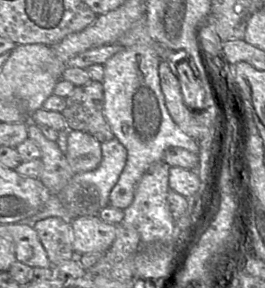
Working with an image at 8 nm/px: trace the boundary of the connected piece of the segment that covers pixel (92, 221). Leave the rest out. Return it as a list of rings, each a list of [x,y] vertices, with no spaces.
[[[82,216],[71,220],[73,249],[77,256],[105,253],[116,237],[116,225],[106,223],[97,216]]]

